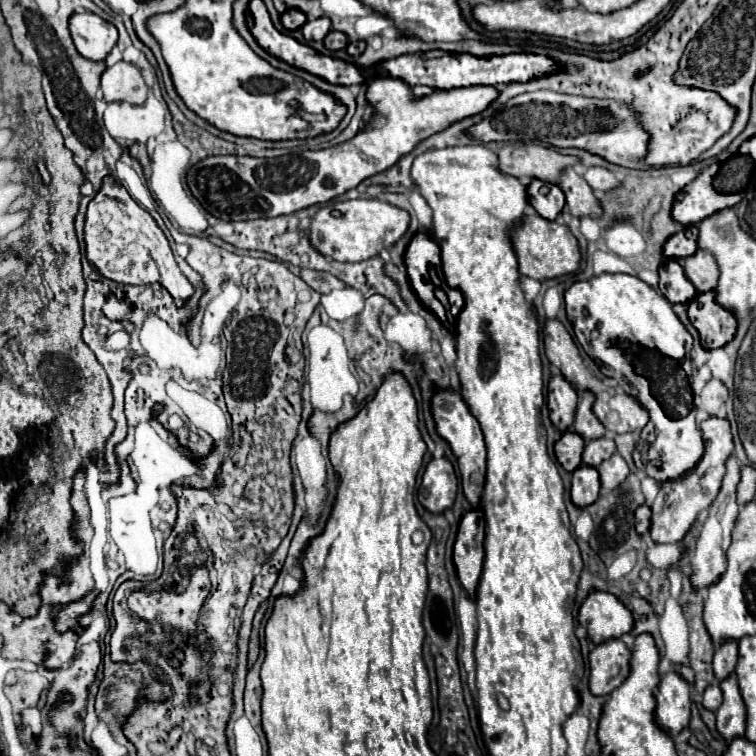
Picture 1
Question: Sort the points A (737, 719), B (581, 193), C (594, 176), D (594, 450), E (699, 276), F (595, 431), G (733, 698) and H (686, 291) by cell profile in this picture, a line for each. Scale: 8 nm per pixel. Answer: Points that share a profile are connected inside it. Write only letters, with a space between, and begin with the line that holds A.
A G
B
C
D
E
F
H

